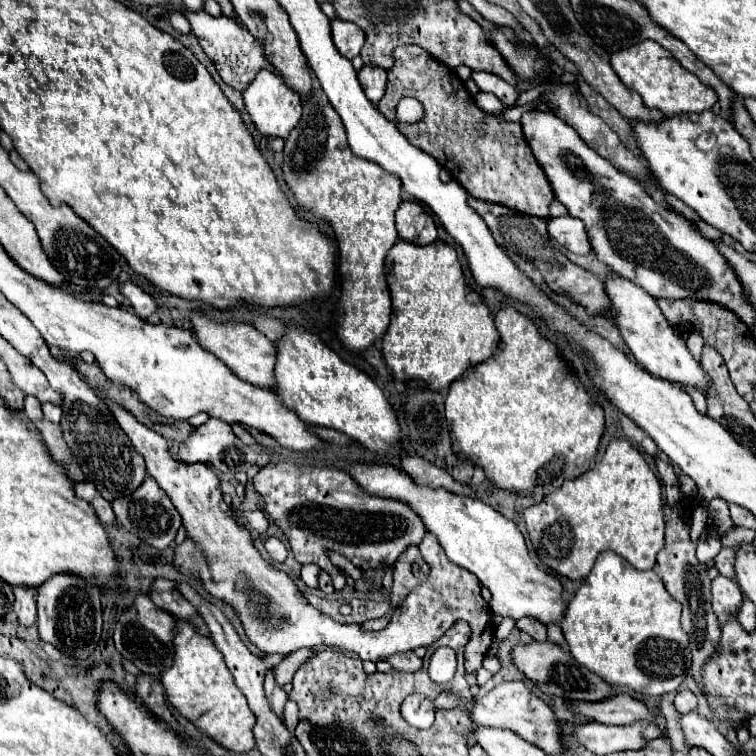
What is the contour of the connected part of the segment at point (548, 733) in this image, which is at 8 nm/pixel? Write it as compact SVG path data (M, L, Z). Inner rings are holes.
M502 682L494 686L488 694L482 698L474 698L468 706L466 700L460 700L458 694L454 692L442 692L438 696L438 708L442 710L452 710L452 708L464 708L472 724L476 726L494 726L494 728L506 728L522 736L526 742L538 746L546 754L560 754L562 744L560 744L560 730L558 730L558 720L552 714L552 710L532 692L532 688L524 682Z

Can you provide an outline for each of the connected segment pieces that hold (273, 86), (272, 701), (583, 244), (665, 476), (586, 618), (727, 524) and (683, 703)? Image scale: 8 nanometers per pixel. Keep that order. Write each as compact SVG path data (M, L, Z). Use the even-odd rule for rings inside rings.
M268 70L258 72L256 78L252 80L252 84L244 90L242 96L244 96L244 104L246 104L246 110L248 110L254 126L264 136L286 140L288 134L292 132L292 128L296 128L298 122L300 122L302 102L298 100L296 92L286 88L282 78L278 74L274 74L274 72L268 72Z
M268 672L266 682L264 682L264 692L266 692L266 700L268 700L270 708L272 708L272 712L282 720L282 712L284 712L284 704L286 704L286 700L288 700L288 696L284 694L282 688L276 686L274 676L272 676L270 672Z
M562 216L562 218L548 218L548 236L550 240L558 242L566 250L574 254L588 254L590 252L590 240L586 236L584 222L574 216Z
M658 456L654 458L654 462L656 462L656 468L658 468L658 472L660 472L660 478L662 478L662 482L664 484L676 484L676 474L674 474L674 470L670 468L670 466L666 466Z
M612 550L602 552L596 558L588 578L568 602L560 626L572 658L578 664L584 664L584 668L594 672L610 686L626 686L634 692L640 692L642 696L656 698L676 692L690 670L688 636L680 626L680 604L668 596L662 580L654 574L654 570L640 572Z
M716 498L710 502L710 514L708 514L708 524L716 528L718 534L726 534L734 524L730 520L728 512L728 502L722 498Z
M678 690L678 692L676 692L674 708L676 708L680 714L692 712L692 710L696 710L696 706L698 706L698 700L696 700L696 696L694 696L690 690Z

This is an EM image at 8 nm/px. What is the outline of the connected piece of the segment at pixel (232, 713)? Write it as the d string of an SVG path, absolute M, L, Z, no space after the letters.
M176 620L172 644L174 664L160 676L168 702L224 748L232 752L246 752L254 748L252 728L256 716L244 700L240 688L236 688L220 650L212 644L212 638L202 636L188 620Z

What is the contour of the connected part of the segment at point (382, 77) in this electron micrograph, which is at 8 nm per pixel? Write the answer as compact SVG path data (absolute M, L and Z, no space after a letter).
M362 66L358 72L358 80L362 84L362 90L366 98L376 104L386 92L386 72L382 68L372 68L372 66Z

